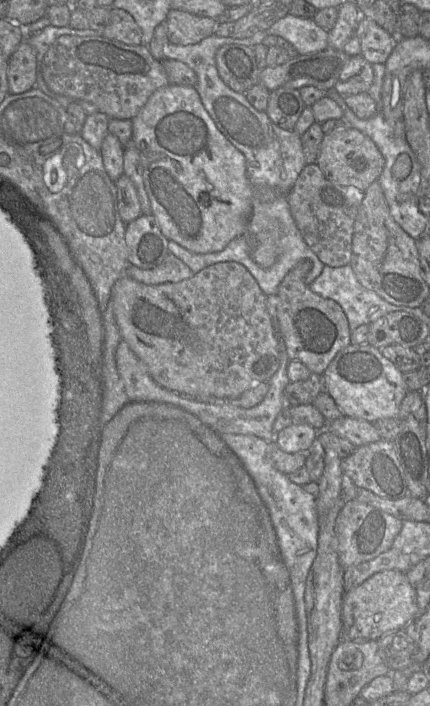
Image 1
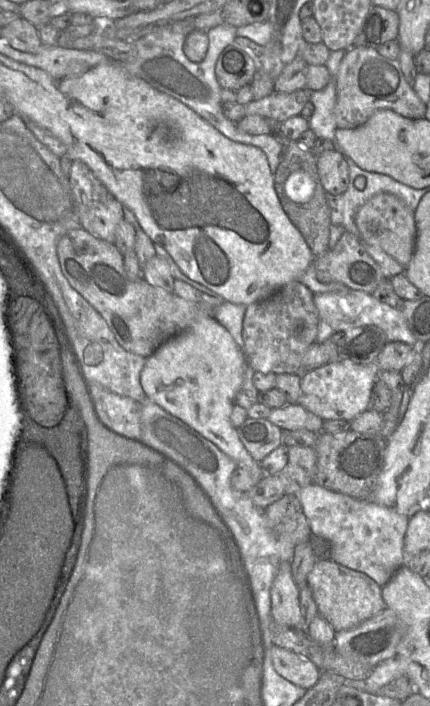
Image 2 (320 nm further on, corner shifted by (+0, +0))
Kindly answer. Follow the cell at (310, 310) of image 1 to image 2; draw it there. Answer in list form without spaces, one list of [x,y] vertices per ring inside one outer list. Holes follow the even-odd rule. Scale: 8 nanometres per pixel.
[[[299,280],[286,284],[265,300],[248,305],[242,330],[247,367],[263,373],[302,375],[302,358],[317,341],[319,322],[314,293]]]

